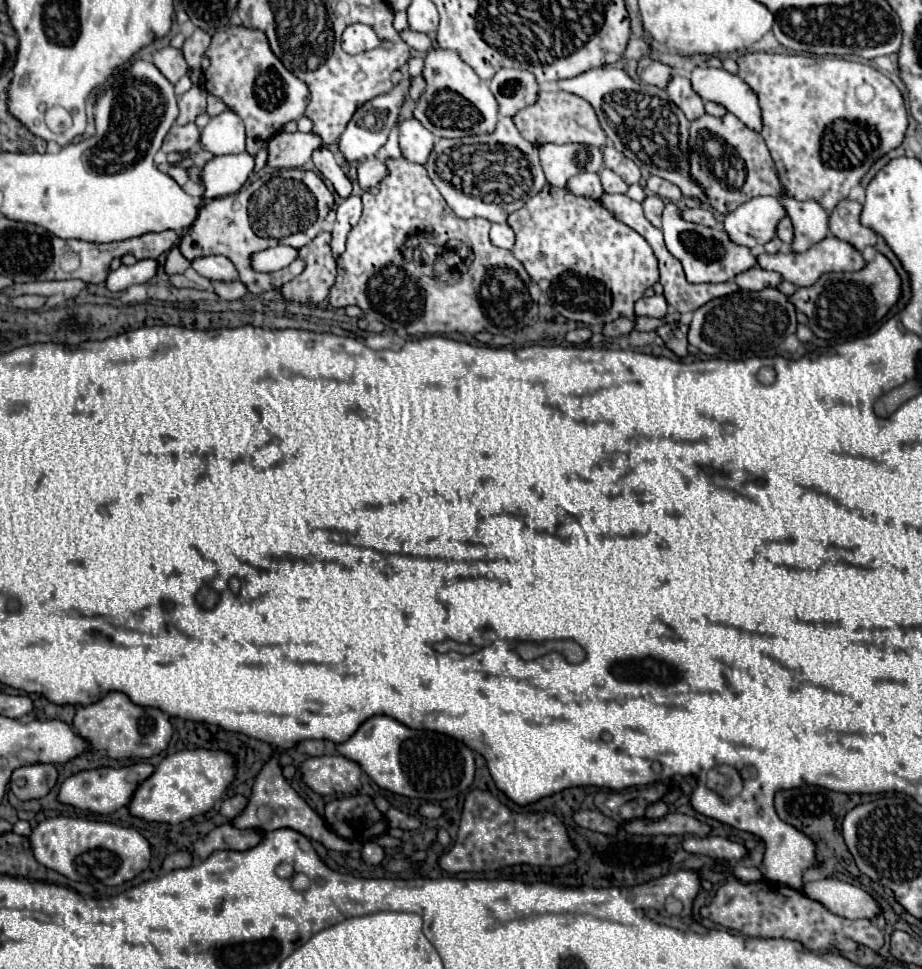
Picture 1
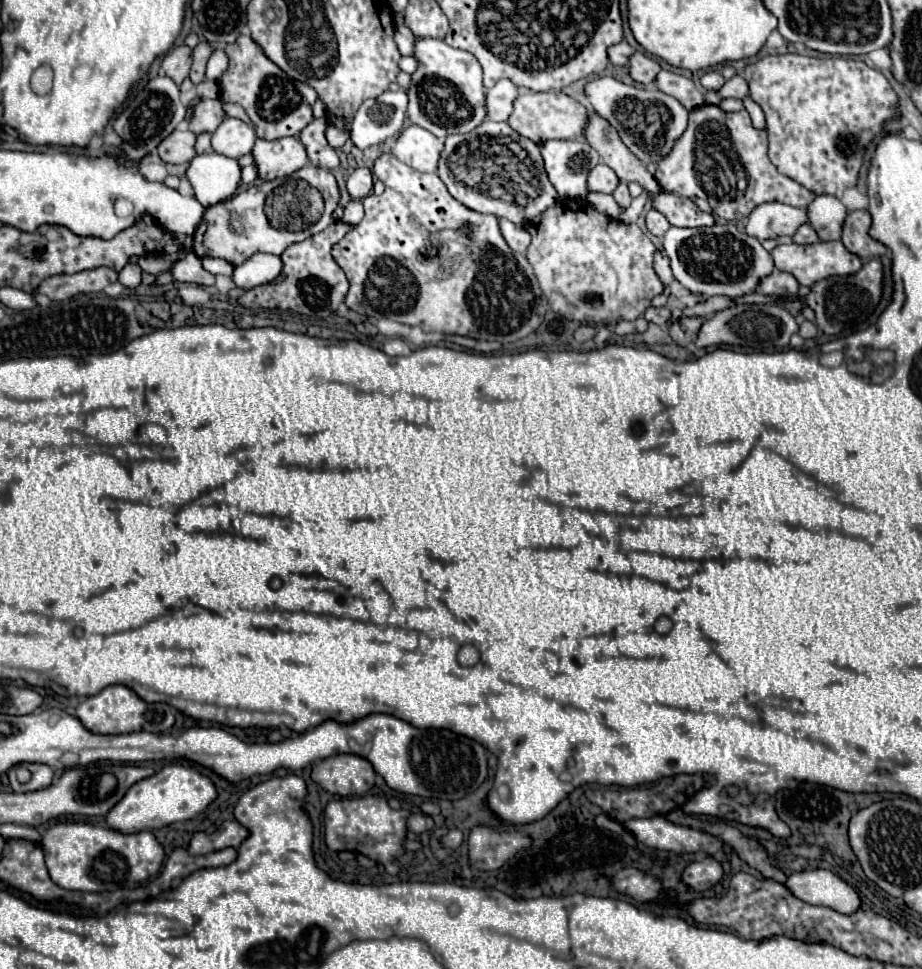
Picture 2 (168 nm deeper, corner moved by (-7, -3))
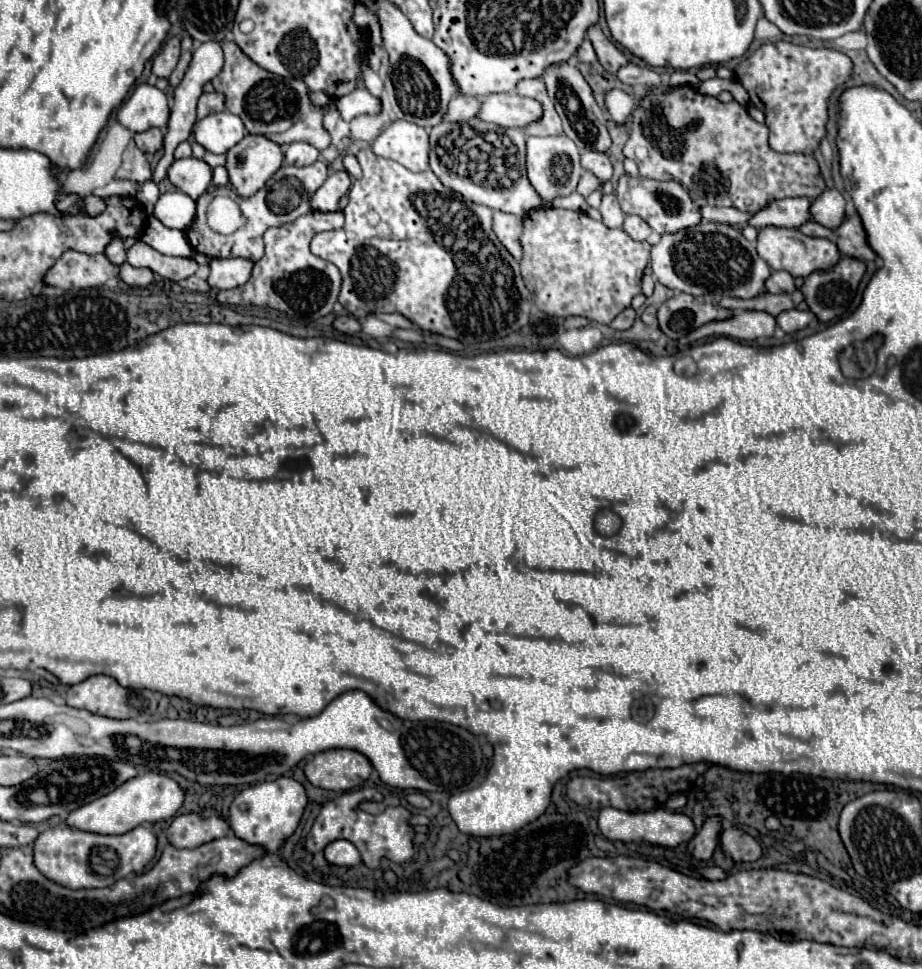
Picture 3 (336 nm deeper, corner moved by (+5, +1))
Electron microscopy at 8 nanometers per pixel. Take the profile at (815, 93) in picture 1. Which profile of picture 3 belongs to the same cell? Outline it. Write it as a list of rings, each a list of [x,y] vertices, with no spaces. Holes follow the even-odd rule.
[[[790,41],[762,45],[736,69],[736,79],[750,93],[752,103],[764,111],[770,129],[770,147],[778,153],[806,153],[820,145],[828,121],[828,97],[850,77],[852,61],[832,49],[800,47]]]

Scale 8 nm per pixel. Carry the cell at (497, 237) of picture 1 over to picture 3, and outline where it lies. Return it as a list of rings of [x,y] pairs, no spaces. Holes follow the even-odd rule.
[[[494,211],[494,233],[500,239],[500,243],[510,251],[510,255],[516,261],[520,261],[522,259],[522,247],[520,247],[522,217],[508,215],[504,211]]]

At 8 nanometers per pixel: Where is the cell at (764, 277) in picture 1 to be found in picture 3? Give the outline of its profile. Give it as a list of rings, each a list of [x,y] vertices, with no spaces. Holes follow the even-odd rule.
[[[772,271],[770,279],[766,281],[766,291],[768,293],[792,293],[796,291],[794,277],[788,271]]]

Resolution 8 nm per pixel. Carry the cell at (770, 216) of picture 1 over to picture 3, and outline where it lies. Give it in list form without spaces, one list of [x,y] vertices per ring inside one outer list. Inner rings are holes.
[[[804,197],[774,201],[768,207],[764,207],[762,211],[754,213],[754,217],[750,219],[750,225],[756,227],[756,229],[768,227],[768,225],[800,227],[800,225],[804,225],[806,221],[812,219],[810,205],[812,205],[812,199],[804,199]]]

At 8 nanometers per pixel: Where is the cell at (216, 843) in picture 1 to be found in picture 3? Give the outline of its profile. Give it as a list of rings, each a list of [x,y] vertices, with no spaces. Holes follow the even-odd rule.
[[[198,813],[178,815],[168,827],[168,841],[174,847],[198,847],[212,839],[220,839],[228,835],[228,825],[222,817],[206,817],[202,819]]]

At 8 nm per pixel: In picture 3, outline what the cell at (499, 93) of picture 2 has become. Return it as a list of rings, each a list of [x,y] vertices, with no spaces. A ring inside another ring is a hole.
[[[452,97],[452,103],[448,103],[448,111],[444,113],[444,121],[454,121],[454,123],[466,123],[468,119],[476,117],[480,109],[480,99],[478,97]]]

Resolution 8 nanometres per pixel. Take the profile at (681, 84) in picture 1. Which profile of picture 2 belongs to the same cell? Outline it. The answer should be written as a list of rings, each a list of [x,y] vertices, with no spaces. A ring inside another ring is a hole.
[[[660,71],[654,81],[654,87],[664,91],[666,95],[672,95],[674,99],[678,99],[688,111],[702,107],[706,103],[704,93],[694,85],[692,79],[672,73],[672,71]]]

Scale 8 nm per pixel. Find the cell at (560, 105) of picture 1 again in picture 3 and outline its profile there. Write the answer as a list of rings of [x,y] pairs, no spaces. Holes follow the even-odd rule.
[[[494,93],[482,99],[478,119],[500,127],[524,127],[542,115],[542,107],[534,99],[516,93]]]

